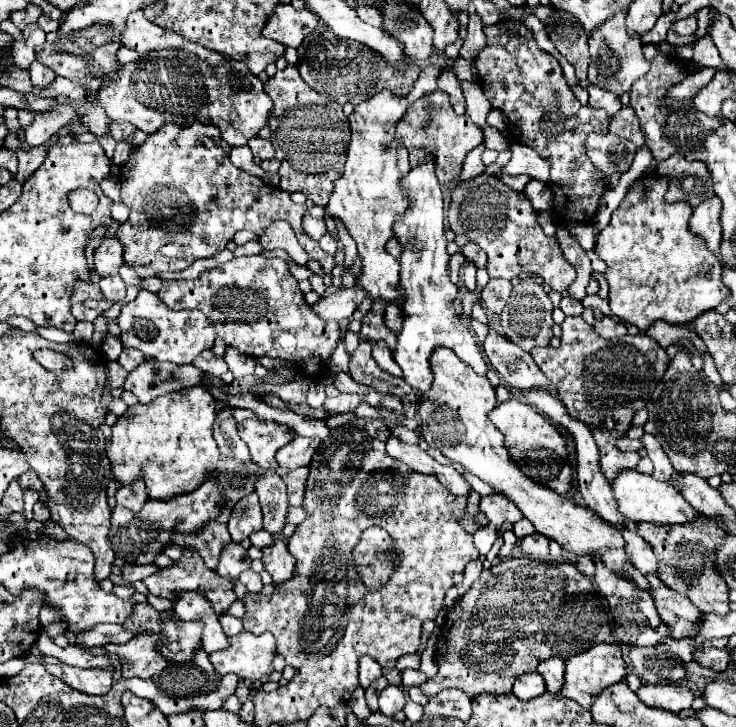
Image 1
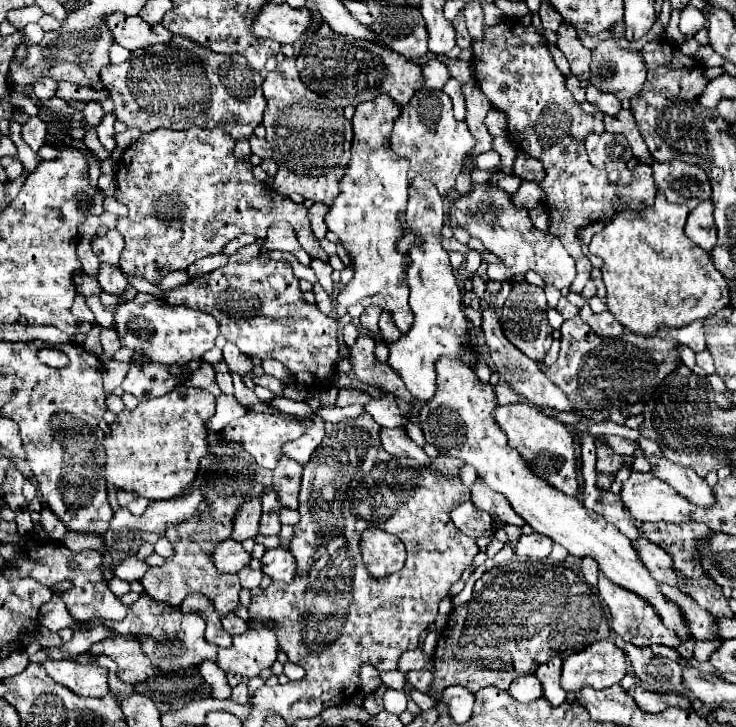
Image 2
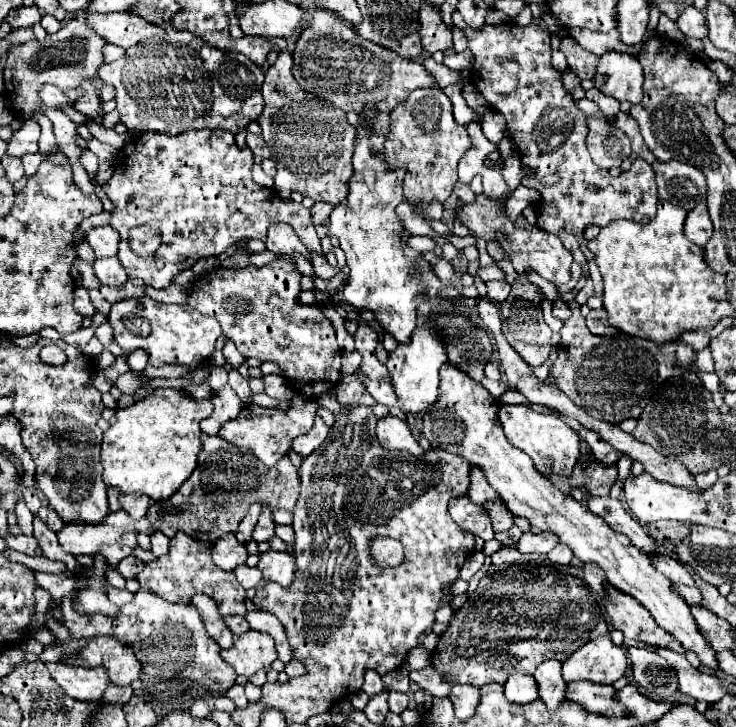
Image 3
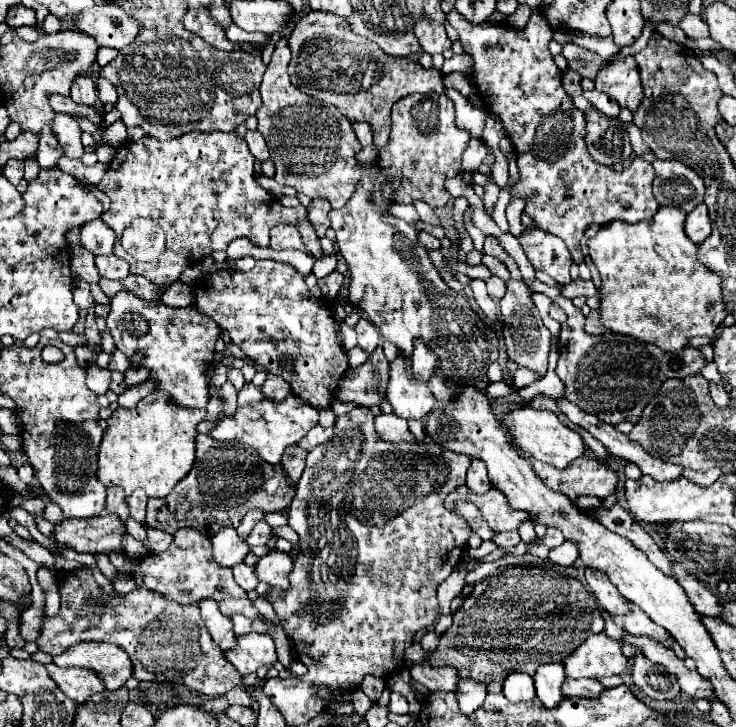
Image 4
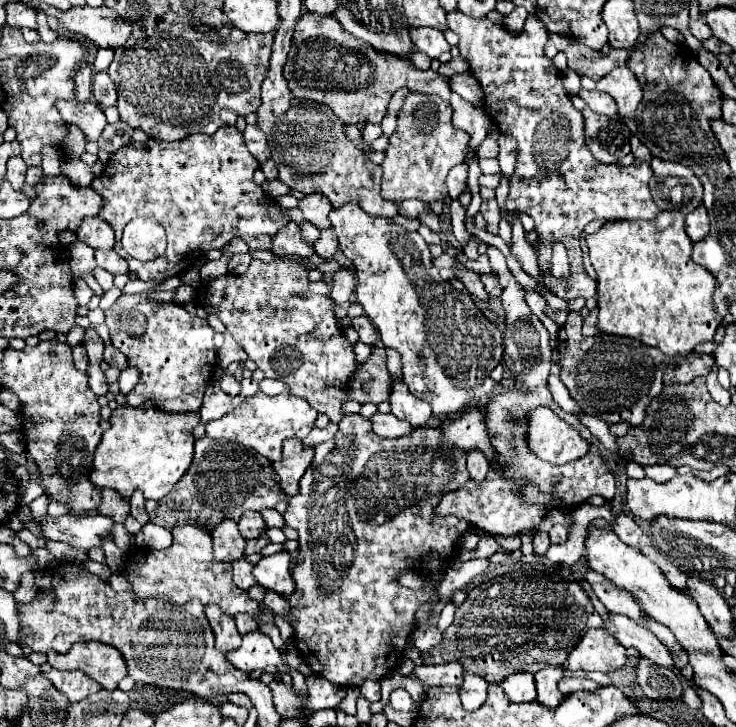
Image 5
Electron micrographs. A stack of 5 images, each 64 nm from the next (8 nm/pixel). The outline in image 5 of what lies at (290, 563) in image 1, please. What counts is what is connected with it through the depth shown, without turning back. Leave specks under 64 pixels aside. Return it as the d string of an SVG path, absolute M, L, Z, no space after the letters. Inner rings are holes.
M278 552L274 556L262 558L254 566L254 578L266 590L272 590L280 596L290 596L296 590L296 584L290 576L290 556L288 552Z

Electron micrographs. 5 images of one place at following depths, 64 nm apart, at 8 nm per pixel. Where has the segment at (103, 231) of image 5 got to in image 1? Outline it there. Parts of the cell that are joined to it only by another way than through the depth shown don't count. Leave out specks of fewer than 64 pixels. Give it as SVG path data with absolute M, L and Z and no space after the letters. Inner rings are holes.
M116 236L104 238L104 242L94 250L94 266L100 276L106 274L118 274L118 268L122 266L122 244Z

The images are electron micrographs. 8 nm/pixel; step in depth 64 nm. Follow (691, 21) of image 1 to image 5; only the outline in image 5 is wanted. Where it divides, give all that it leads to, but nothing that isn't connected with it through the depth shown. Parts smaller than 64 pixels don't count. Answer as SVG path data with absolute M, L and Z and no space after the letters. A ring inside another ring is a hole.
M702 18L690 22L690 32L692 32L692 36L698 38L700 42L704 42L704 40L708 40L708 38L712 36L712 30L706 26L706 20L702 20Z

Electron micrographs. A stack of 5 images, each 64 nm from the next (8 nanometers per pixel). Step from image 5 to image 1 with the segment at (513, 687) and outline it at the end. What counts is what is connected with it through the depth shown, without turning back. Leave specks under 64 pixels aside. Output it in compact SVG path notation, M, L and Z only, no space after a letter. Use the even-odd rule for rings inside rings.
M538 672L518 676L518 680L514 682L514 688L512 688L512 694L518 700L532 700L544 692L546 692L546 684Z

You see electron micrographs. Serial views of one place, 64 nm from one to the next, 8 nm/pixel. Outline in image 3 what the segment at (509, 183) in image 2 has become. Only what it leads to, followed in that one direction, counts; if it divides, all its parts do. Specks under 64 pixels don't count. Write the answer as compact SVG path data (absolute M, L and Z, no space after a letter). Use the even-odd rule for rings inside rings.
M484 168L480 172L480 176L482 176L484 194L490 196L490 198L498 198L498 196L502 196L508 190L508 186L506 186L506 182L504 182L504 178L502 178L500 172L490 170L490 168Z

